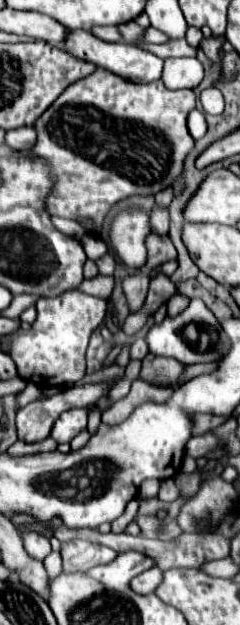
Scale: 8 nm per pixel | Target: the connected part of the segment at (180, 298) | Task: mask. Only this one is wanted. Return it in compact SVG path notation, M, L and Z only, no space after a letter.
M176 293L170 301L168 301L168 313L180 313L182 309L186 309L186 305L190 303L190 297L184 293Z

